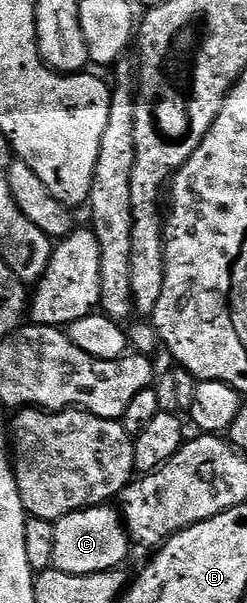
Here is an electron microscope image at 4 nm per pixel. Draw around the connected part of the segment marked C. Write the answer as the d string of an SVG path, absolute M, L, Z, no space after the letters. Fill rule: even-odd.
M98 506L96 508L84 508L78 512L67 514L54 523L55 550L53 554L53 567L63 574L99 574L100 572L112 572L122 567L121 563L129 556L131 541L128 532L125 531L123 517L116 507Z

